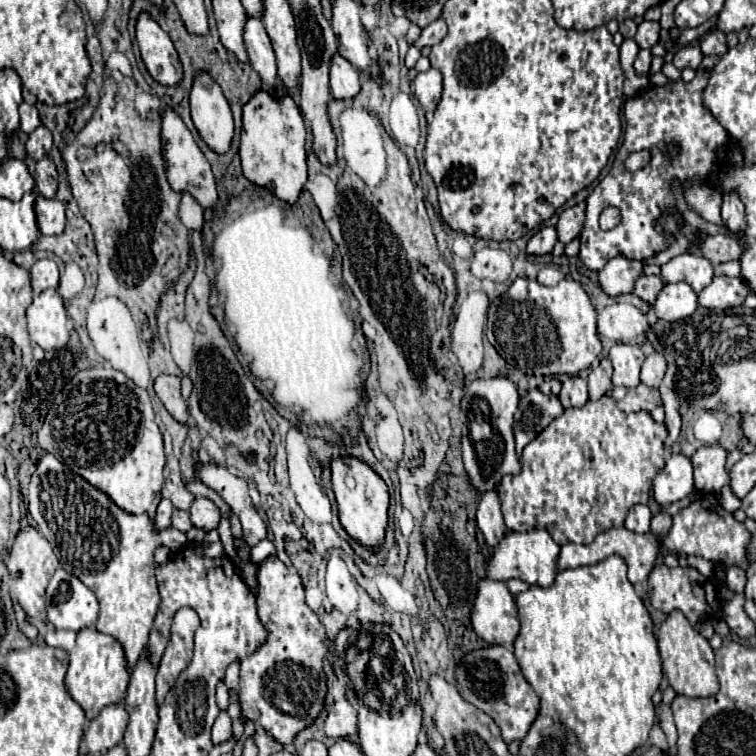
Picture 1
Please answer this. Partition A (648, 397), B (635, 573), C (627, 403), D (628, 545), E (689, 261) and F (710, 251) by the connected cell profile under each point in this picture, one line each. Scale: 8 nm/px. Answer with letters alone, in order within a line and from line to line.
A C
B D
E
F

